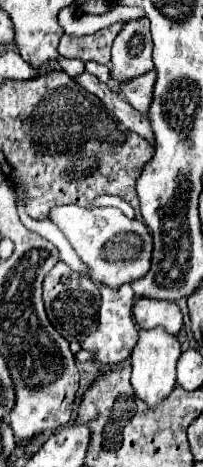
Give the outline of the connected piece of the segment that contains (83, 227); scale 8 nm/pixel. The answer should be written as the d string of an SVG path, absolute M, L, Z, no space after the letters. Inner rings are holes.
M70 204L70 206L54 206L54 208L52 208L52 210L50 210L50 214L48 214L48 220L50 220L50 222L54 222L54 224L56 224L56 226L58 226L58 228L60 228L60 230L62 230L62 234L64 234L64 236L66 236L66 238L68 238L68 242L70 242L70 244L72 244L72 248L74 248L74 252L76 252L76 254L78 254L78 258L80 258L80 260L82 260L82 262L84 262L84 264L86 264L86 268L88 268L88 278L90 278L90 280L94 280L94 282L98 282L98 284L102 284L102 286L108 286L108 288L120 288L120 286L124 286L124 284L130 284L130 282L134 282L134 280L136 280L136 278L144 278L144 274L148 274L148 270L150 270L150 266L152 266L152 250L154 250L154 246L152 246L152 234L150 234L150 232L148 232L148 228L146 228L146 226L144 226L144 224L142 224L142 222L140 222L140 220L130 220L130 218L126 218L126 216L124 216L124 214L122 214L122 212L120 212L120 210L118 210L118 208L80 208L80 206L74 206L74 204ZM124 240L126 240L126 246L124 246L124 248L126 248L126 250L124 250L124 252L128 252L128 250L130 250L130 254L124 254L124 252L120 252L120 254L118 254L118 250L116 250L116 248L118 248L118 244L120 244L120 242L122 242L122 244L124 244Z

